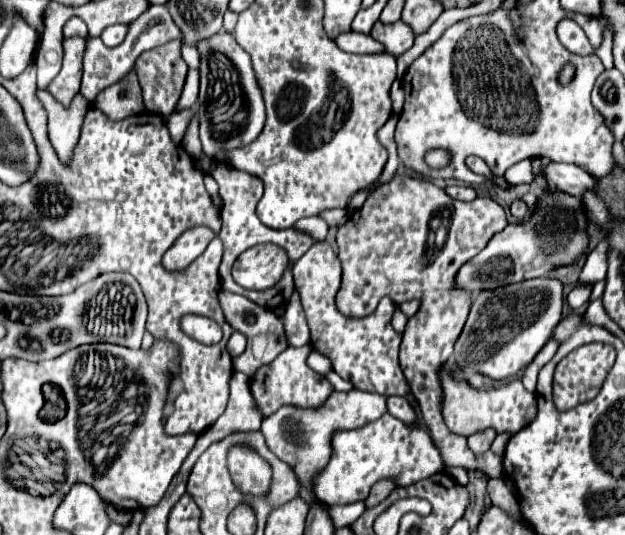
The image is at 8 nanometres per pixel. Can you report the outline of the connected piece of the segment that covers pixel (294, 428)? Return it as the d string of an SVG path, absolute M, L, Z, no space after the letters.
M357 389L349 392L334 391L321 406L317 408L299 408L299 406L281 406L271 416L263 418L261 432L265 434L267 446L271 452L275 452L283 462L287 462L297 476L301 478L301 484L313 492L313 480L319 476L319 472L325 470L327 462L333 454L333 434L341 430L355 430L365 424L379 419L387 413L386 396L369 393Z

